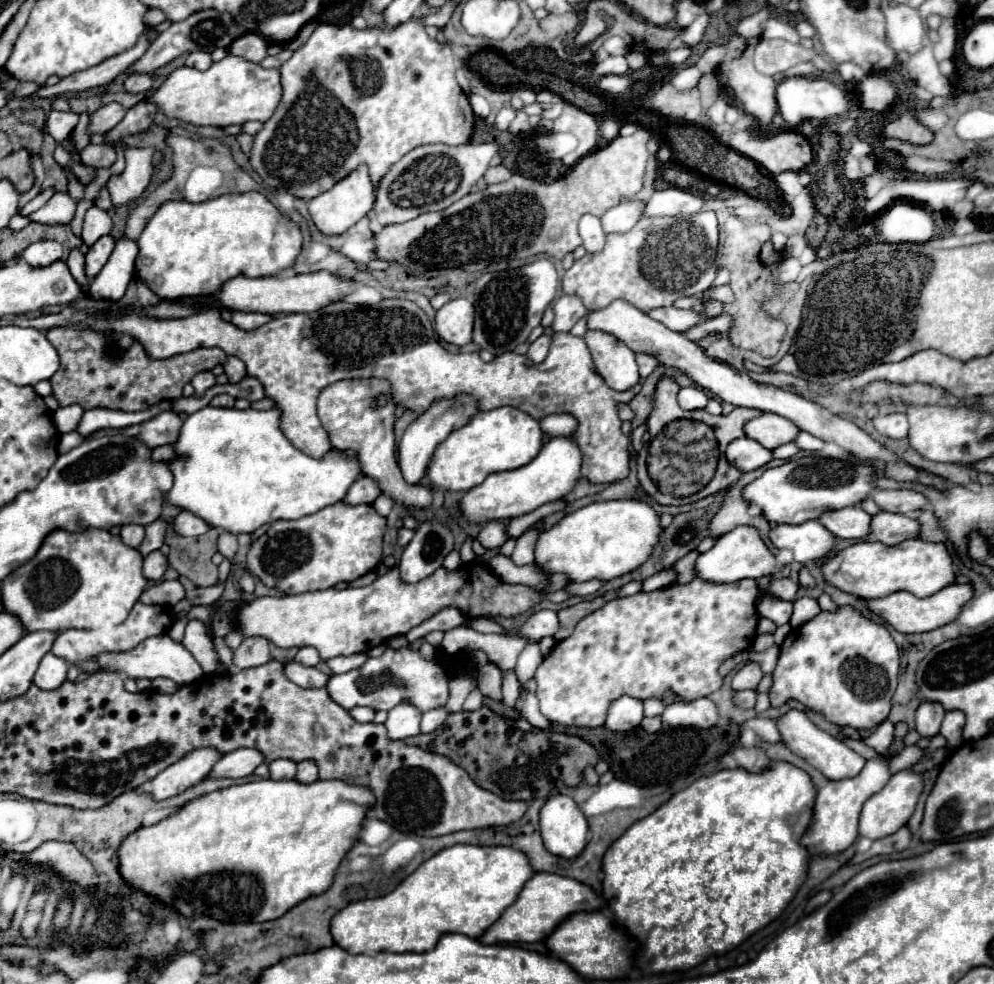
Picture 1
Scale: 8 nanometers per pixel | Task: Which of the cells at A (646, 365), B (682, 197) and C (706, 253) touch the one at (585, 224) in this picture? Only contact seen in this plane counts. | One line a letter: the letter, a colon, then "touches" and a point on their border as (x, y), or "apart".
A: apart
B: apart
C: touches (601, 249)

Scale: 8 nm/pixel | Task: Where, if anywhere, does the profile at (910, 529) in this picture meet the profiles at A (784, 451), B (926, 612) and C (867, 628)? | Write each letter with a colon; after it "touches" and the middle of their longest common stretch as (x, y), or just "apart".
A: apart
B: apart
C: apart

